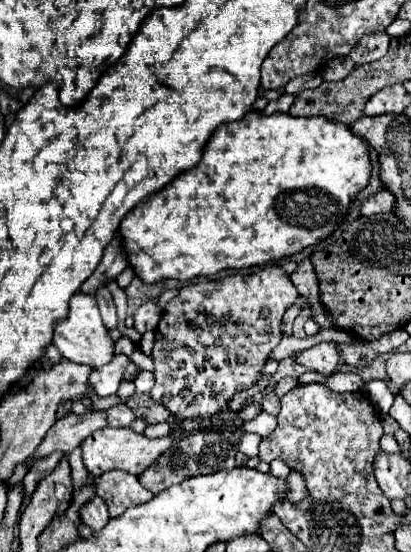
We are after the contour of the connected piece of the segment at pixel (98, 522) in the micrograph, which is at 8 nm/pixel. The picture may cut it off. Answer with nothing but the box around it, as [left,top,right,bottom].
[80,496,110,530]

